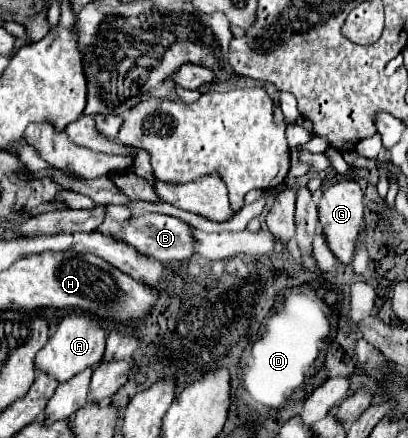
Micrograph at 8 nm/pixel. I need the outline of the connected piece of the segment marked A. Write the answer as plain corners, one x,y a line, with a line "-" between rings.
79,313
67,315
59,323
55,335
37,353
37,357
35,357
35,371
51,375
59,383
67,383
67,379
71,379
79,371
83,371
87,367
95,367
101,361
103,351
105,351
105,337
107,337
105,329
101,329
91,317
79,315

